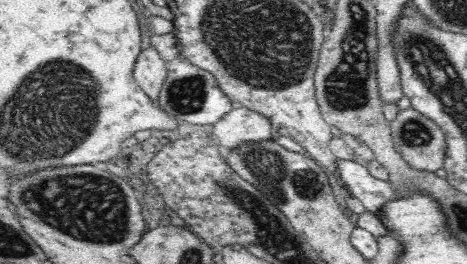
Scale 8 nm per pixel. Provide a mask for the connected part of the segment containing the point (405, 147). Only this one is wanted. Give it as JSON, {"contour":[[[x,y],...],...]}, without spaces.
{"contour":[[[412,109],[398,113],[398,119],[390,125],[390,137],[394,151],[406,167],[426,173],[442,169],[442,131]]]}

